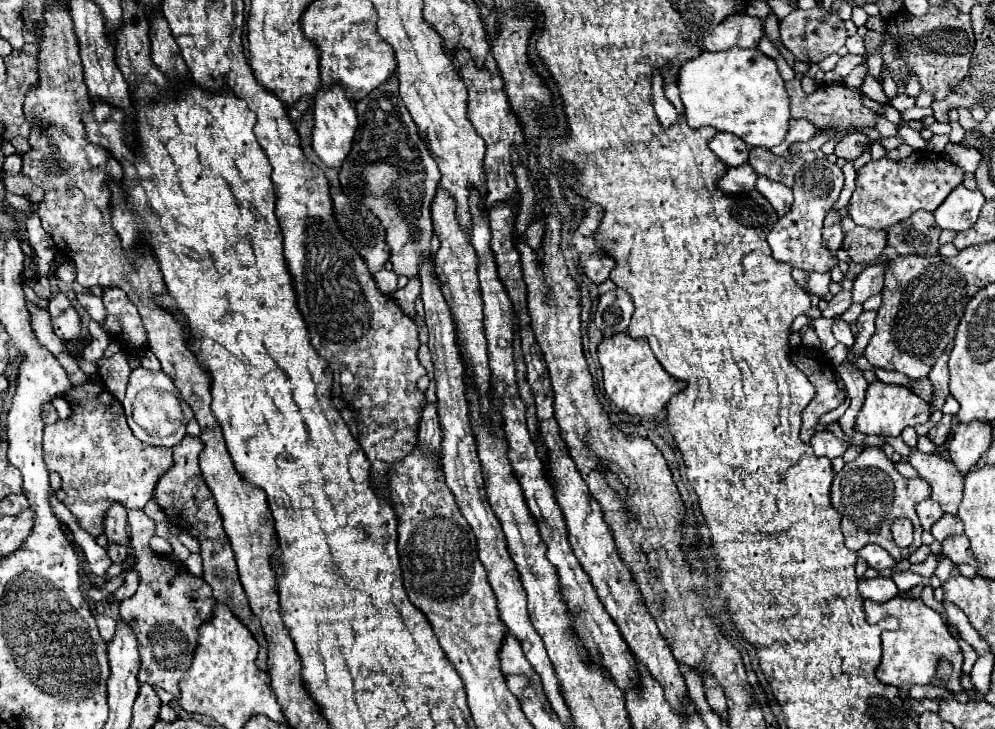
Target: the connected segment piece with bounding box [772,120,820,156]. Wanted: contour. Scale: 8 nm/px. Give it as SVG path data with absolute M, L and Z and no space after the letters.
M790 120L790 132L788 132L788 136L784 138L784 142L780 146L774 146L772 152L778 154L778 156L782 156L782 154L788 152L788 148L794 142L800 142L800 140L806 142L808 138L812 138L812 134L816 134L816 130L820 130L820 128L812 126L808 120Z

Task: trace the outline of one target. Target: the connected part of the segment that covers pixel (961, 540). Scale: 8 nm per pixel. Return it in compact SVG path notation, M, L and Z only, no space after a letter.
M952 536L942 542L942 552L946 558L950 558L954 564L970 564L976 566L978 562L972 556L972 550L968 548L968 538L962 536Z

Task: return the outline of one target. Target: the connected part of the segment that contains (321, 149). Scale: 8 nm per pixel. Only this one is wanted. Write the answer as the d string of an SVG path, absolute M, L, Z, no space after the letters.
M332 84L332 88L322 88L316 94L314 102L314 130L312 130L312 148L318 154L318 158L328 166L328 168L340 168L344 160L348 158L352 150L352 138L358 128L358 118L354 104L346 98L344 88L340 84Z

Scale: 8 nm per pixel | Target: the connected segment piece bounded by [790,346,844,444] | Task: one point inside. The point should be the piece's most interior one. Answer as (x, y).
(814, 363)

